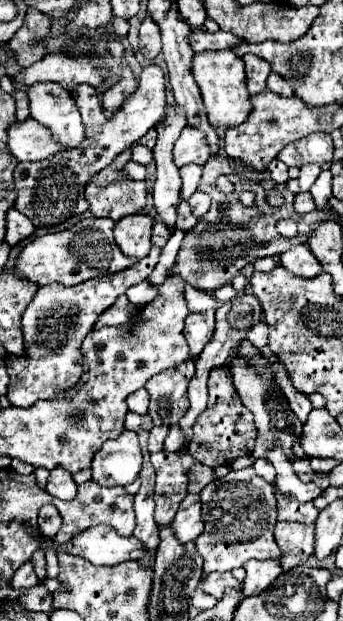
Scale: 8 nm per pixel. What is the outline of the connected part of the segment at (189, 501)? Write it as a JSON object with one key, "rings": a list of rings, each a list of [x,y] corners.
{"rings":[[[188,494],[184,498],[184,502],[178,508],[176,520],[172,522],[172,530],[176,532],[178,540],[184,540],[184,542],[192,542],[202,534],[204,522],[202,522],[200,494]]]}

